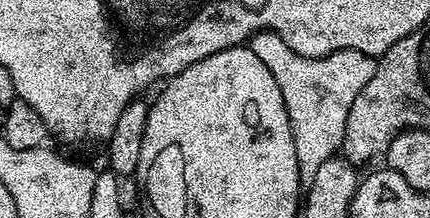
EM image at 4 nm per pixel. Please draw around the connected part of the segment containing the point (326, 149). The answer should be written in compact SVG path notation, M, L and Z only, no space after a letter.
M271 31L256 32L251 38L253 53L271 70L279 90L283 94L283 102L287 106L289 121L293 127L293 137L295 138L295 158L299 162L299 178L302 185L308 186L315 182L315 173L323 162L334 159L341 152L341 144L345 140L345 127L347 118L351 110L351 102L359 98L359 90L371 82L371 78L377 69L377 60L371 56L365 56L361 52L356 52L348 48L342 52L332 52L329 56L301 56L283 38L279 38Z

